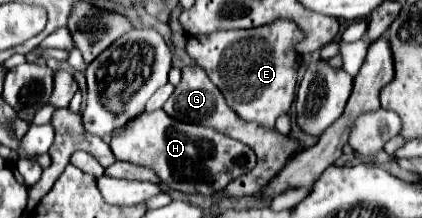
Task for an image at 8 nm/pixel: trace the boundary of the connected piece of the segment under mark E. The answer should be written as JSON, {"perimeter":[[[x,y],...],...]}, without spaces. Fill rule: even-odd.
{"perimeter":[[[273,21],[255,29],[189,37],[187,53],[207,71],[209,79],[225,95],[227,105],[233,107],[243,121],[257,121],[261,127],[275,129],[275,121],[289,113],[295,101],[299,69],[299,53],[295,53],[295,45],[301,37],[301,29],[293,21]]]}

